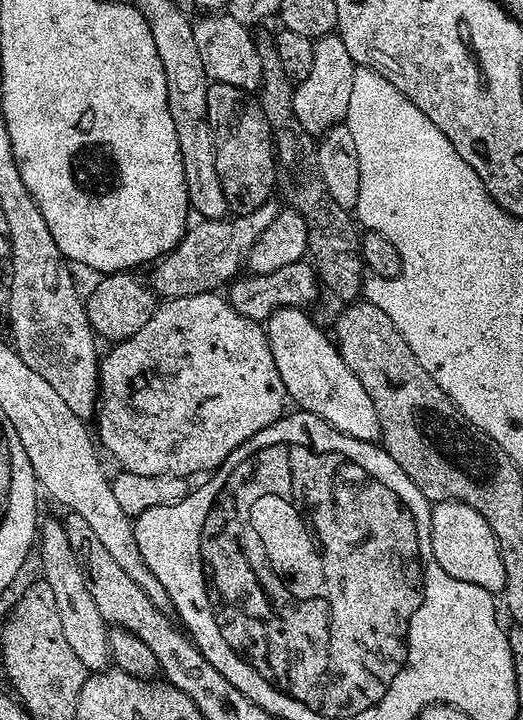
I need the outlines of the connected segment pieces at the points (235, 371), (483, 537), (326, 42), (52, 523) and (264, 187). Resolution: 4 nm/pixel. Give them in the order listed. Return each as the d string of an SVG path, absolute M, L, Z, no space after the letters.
M219 291L164 300L150 318L150 322L146 322L146 326L142 326L138 330L138 334L134 334L125 340L115 341L109 348L112 349L100 356L99 381L102 399L98 404L98 417L100 416L98 440L103 451L105 453L108 451L120 463L119 467L125 472L146 474L147 476L162 474L163 476L182 476L185 478L192 478L195 472L211 473L220 467L220 464L234 449L242 446L242 442L246 442L254 434L258 434L258 430L270 426L285 415L284 400L286 401L286 393L284 383L278 374L278 366L274 366L274 354L268 345L267 331L257 321L238 314L238 310L229 306L227 299Z
M457 500L433 503L430 538L438 566L442 566L450 578L458 578L458 582L474 582L474 586L482 586L482 590L493 594L503 593L506 566L502 566L500 544L486 518L482 518L474 506Z
M338 34L321 36L313 43L314 62L310 62L310 72L306 74L292 89L294 114L298 114L298 122L302 122L304 129L314 138L319 138L334 124L339 124L347 117L350 106L350 90L354 86L354 74L357 64L350 58L346 46Z
M48 520L38 528L38 552L40 548L40 568L42 579L54 590L54 606L58 606L58 618L62 621L62 635L74 654L78 654L78 662L89 672L94 673L107 669L110 664L108 655L108 630L102 614L98 614L98 605L86 590L86 582L82 570L78 566L78 558L74 558L72 537L69 529L64 529L60 520Z
M209 83L206 94L208 125L214 138L214 154L220 185L229 205L245 213L261 208L273 199L278 188L276 153L272 150L272 131L262 114L259 99L238 86Z

